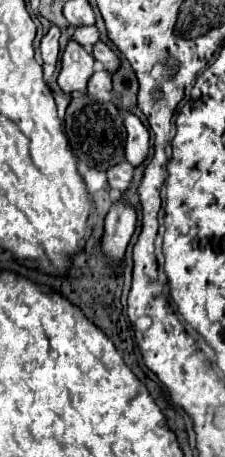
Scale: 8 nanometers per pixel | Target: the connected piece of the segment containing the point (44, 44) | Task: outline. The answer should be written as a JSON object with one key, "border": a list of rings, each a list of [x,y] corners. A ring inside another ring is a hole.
{"border":[[[50,26],[50,30],[46,32],[46,36],[40,42],[40,52],[44,62],[48,64],[56,64],[58,62],[58,38],[60,38],[60,28],[58,26]]]}

